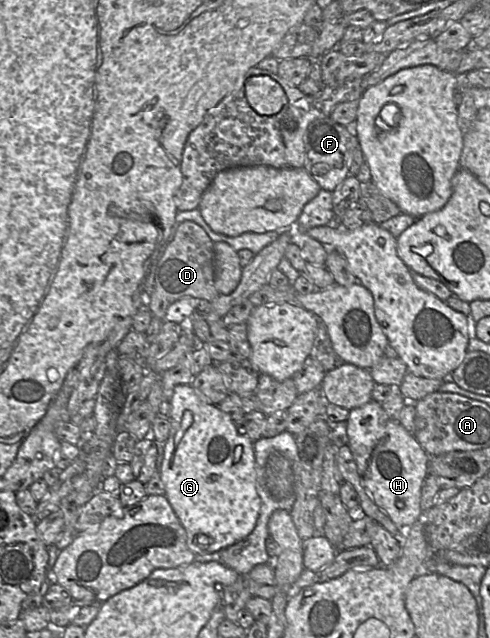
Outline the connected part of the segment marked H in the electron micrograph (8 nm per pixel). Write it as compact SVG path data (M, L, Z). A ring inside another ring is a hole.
M371 400L349 411L347 419L348 446L358 467L362 485L400 529L411 526L423 515L420 507L421 489L428 476L430 456L399 421L390 420L380 403Z

